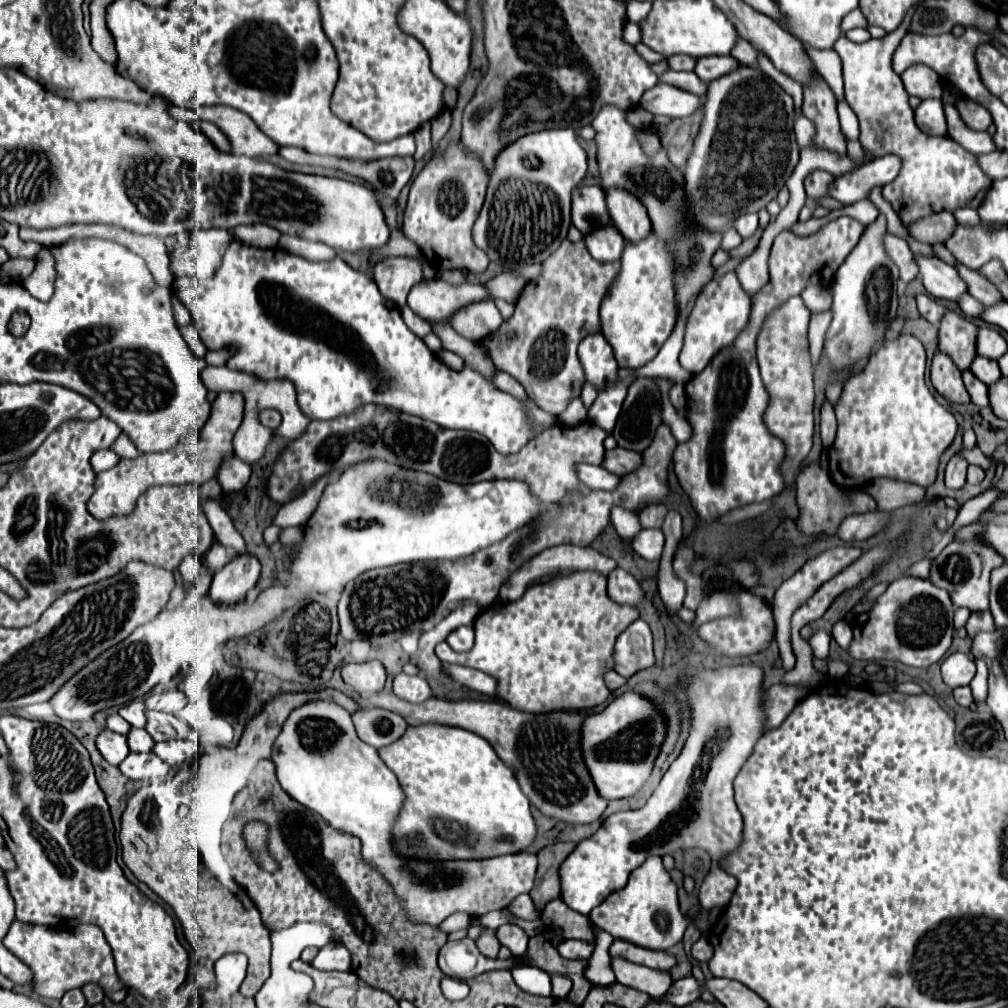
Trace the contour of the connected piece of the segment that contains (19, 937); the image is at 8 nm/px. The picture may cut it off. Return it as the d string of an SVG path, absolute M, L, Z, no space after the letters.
M14 920L2 942L10 952L14 952L16 958L20 958L32 970L30 984L34 986L34 992L38 996L60 1000L64 992L72 988L80 988L86 982L98 982L106 988L108 996L112 994L112 1002L122 1002L126 998L128 990L116 974L112 950L96 924L80 924L74 932L60 932L50 926L24 924Z

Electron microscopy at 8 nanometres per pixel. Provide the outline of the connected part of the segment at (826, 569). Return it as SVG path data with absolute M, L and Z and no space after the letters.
M856 546L830 548L830 550L822 552L820 556L816 556L814 560L810 560L802 570L798 570L790 580L784 581L780 588L776 590L774 602L772 602L774 620L776 620L776 642L780 646L780 658L782 658L786 670L792 670L794 662L796 662L796 656L794 656L794 650L792 650L792 642L790 642L790 618L792 618L794 608L800 608L800 604L804 604L804 600L808 600L808 596L812 596L812 592L816 592L816 588L820 584L824 584L824 580L830 580L832 576L836 576L838 572L842 572L848 564L852 564L854 560L858 560L860 554L862 554L862 550L856 548Z

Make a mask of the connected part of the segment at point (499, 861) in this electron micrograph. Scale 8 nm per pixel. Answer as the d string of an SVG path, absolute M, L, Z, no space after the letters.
M310 700L290 712L280 736L276 738L276 744L272 746L272 762L276 766L276 778L280 786L296 802L320 814L332 828L354 834L362 840L362 856L394 886L394 892L402 898L402 906L414 922L426 922L436 926L456 910L468 912L470 916L478 918L496 908L508 908L508 904L516 896L530 892L534 886L536 874L534 854L508 854L488 860L456 860L456 862L420 862L398 858L390 846L390 834L398 810L402 808L404 792L396 776L378 758L376 748L364 744L358 738L350 712L346 712L332 700Z

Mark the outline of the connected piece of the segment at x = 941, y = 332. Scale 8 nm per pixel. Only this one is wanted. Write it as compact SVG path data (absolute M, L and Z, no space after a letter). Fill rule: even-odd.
M948 310L938 328L938 350L948 354L960 370L968 370L976 356L976 324Z

